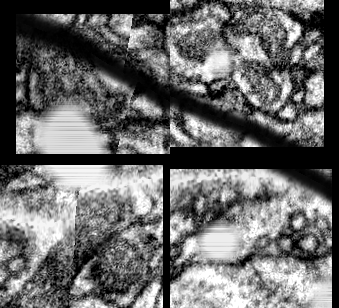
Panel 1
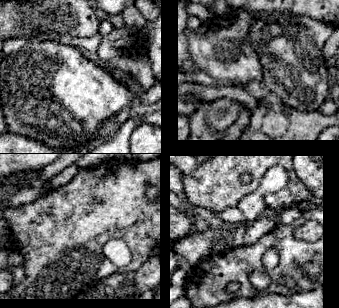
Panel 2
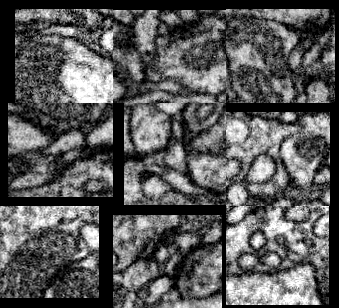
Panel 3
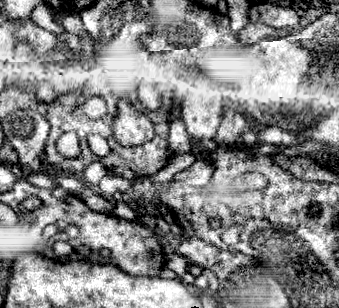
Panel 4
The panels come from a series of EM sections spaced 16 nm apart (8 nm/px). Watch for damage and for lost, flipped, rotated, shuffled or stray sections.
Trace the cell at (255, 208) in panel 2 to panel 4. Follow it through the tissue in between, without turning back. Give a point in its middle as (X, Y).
(95, 171)

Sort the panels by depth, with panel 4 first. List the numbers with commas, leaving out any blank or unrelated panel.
4, 1, 3, 2

